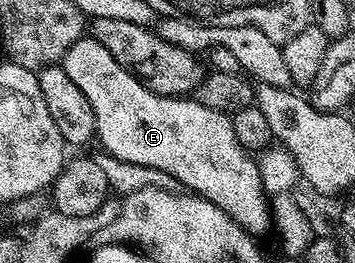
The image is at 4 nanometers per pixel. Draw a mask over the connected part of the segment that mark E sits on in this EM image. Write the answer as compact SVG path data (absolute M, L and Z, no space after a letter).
M89 36L76 40L76 44L72 44L72 48L68 48L68 52L62 57L60 65L68 80L72 80L72 84L76 84L76 88L80 88L84 96L88 96L88 104L92 104L96 142L107 150L105 153L109 157L168 172L180 180L187 191L216 204L216 208L223 210L237 226L251 236L259 236L266 229L271 229L271 203L262 186L258 165L237 143L231 115L204 108L204 104L190 96L153 94L136 75L130 74L123 66L116 64L116 60L112 60L112 52L108 52L104 44Z

